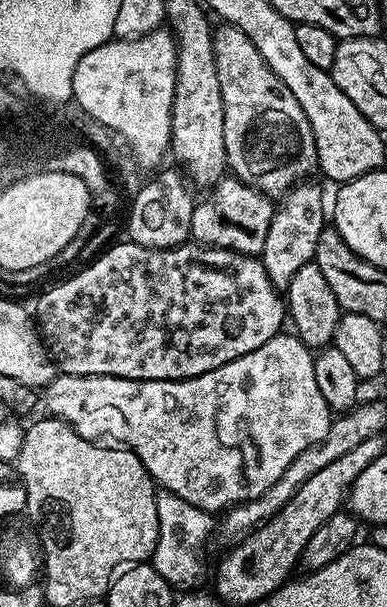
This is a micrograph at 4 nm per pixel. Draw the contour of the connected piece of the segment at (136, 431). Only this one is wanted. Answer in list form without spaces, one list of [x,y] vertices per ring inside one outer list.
[[[280,333],[274,335],[261,349],[253,349],[253,353],[245,353],[245,357],[237,357],[209,373],[201,373],[197,377],[188,379],[162,379],[161,381],[149,381],[148,379],[122,379],[112,375],[65,375],[56,374],[55,380],[48,383],[42,392],[41,399],[46,405],[52,416],[64,419],[70,427],[81,437],[92,441],[110,441],[115,445],[122,445],[128,451],[132,451],[135,456],[145,465],[145,469],[155,480],[164,492],[170,493],[176,499],[183,499],[193,508],[203,510],[208,513],[223,513],[235,506],[237,503],[244,503],[250,499],[256,499],[289,469],[289,465],[309,445],[317,445],[325,433],[329,433],[329,425],[333,418],[333,412],[327,406],[325,397],[321,397],[321,388],[317,386],[317,373],[313,373],[313,361],[315,360],[312,348],[299,340],[298,335],[294,333]]]

